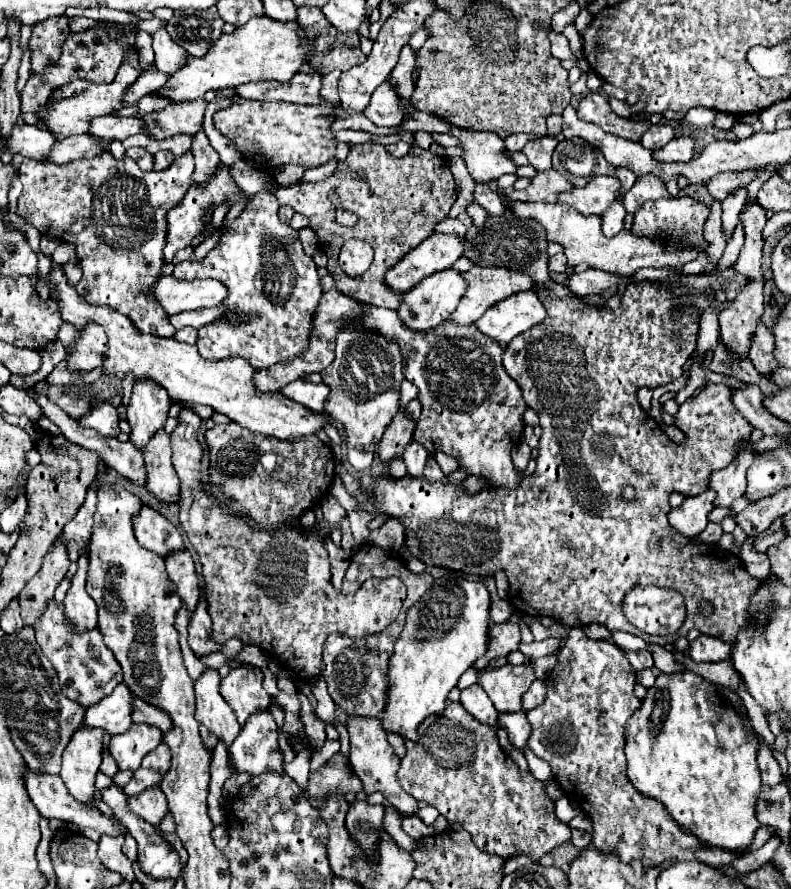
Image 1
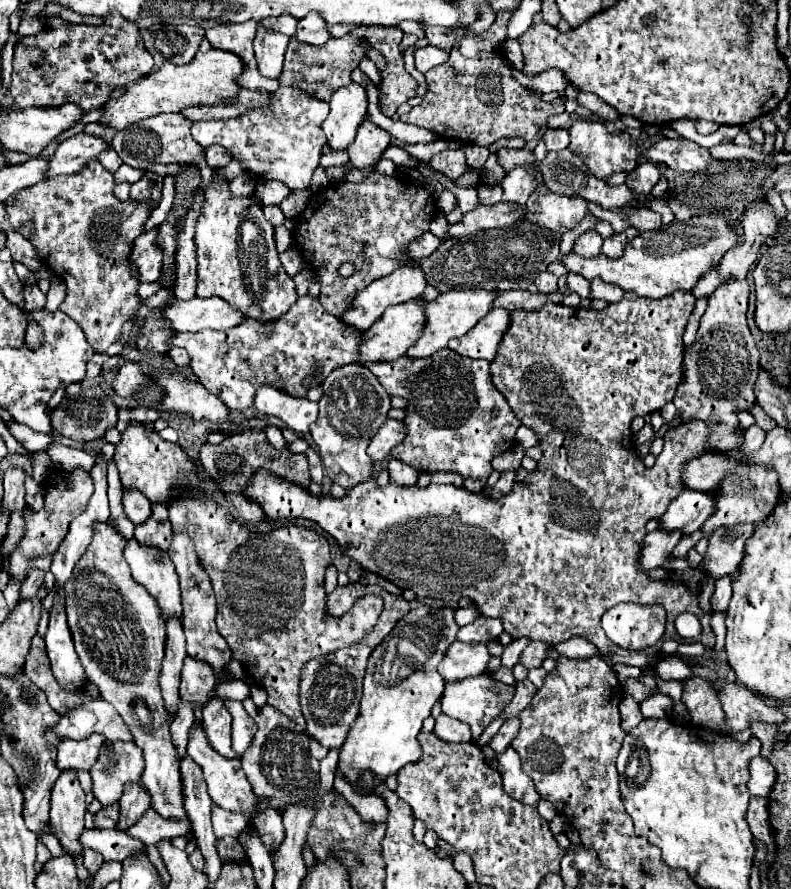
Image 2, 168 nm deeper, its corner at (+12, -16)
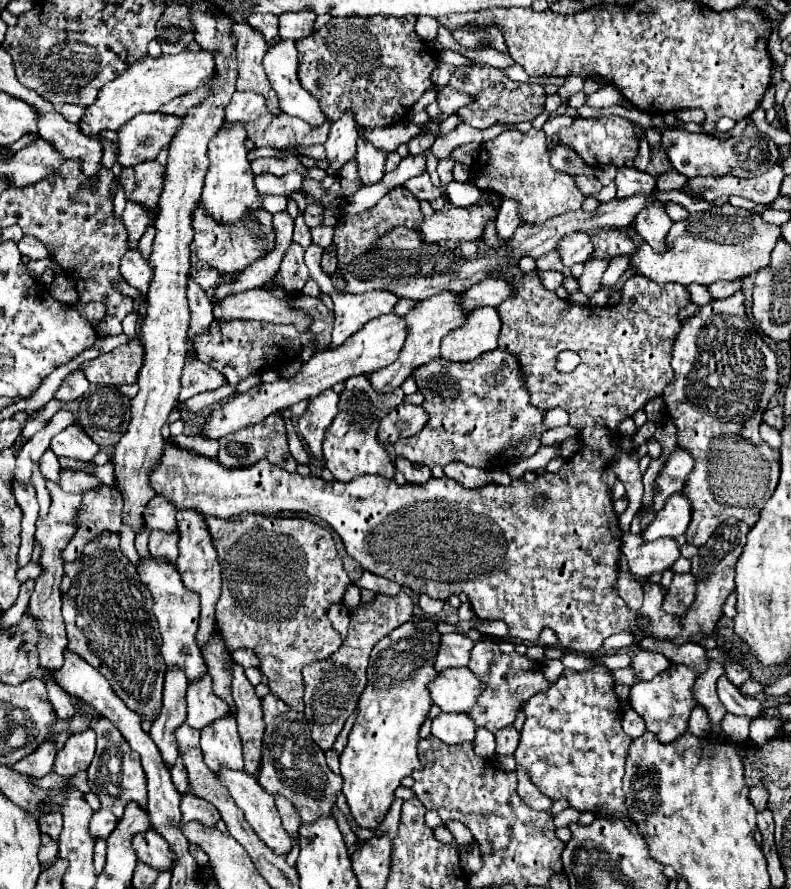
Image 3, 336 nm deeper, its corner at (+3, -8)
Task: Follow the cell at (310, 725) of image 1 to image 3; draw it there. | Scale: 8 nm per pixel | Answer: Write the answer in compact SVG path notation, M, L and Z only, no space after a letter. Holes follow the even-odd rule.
M239 514L229 520L207 518L209 532L213 534L213 546L219 554L223 588L217 602L217 626L229 650L251 648L261 660L261 672L269 678L271 694L279 696L287 706L303 710L303 676L301 670L315 660L327 660L342 645L333 630L327 610L331 604L343 602L349 576L343 570L343 562L337 556L333 536L327 528L301 516L259 516ZM241 540L241 548L233 548Z

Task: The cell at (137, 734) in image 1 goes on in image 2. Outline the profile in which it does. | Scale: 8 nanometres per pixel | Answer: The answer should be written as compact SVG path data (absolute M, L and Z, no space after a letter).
M106 742L100 750L98 762L90 768L94 798L104 806L118 802L124 784L140 780L142 768L142 750L134 742Z

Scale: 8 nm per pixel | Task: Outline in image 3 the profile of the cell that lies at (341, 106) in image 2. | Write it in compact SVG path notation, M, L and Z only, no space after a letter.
M351 114L341 116L337 122L331 124L329 138L323 144L329 168L325 170L327 176L337 176L341 166L355 158L355 144L357 144L357 122L353 120Z

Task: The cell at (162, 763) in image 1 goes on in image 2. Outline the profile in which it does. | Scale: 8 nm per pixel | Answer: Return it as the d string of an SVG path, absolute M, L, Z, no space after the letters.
M138 782L126 784L124 794L120 798L120 822L118 830L126 830L128 826L136 824L136 820L150 808L150 792Z

